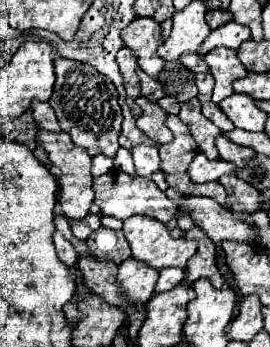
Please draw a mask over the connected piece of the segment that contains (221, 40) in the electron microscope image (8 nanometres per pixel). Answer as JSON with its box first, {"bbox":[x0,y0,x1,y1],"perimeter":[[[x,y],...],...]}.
{"bbox":[199,22,251,56],"perimeter":[[[229,22],[221,28],[215,28],[201,44],[199,48],[199,54],[205,56],[207,52],[211,52],[213,48],[217,46],[225,46],[225,48],[231,48],[231,50],[237,50],[241,46],[241,42],[249,40],[251,38],[251,32],[247,30],[247,26],[243,24],[237,24],[237,22]]]}

